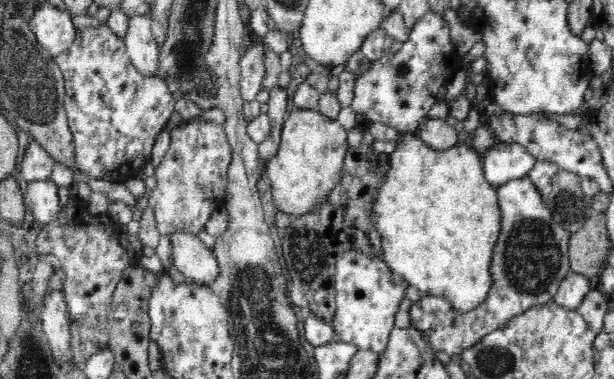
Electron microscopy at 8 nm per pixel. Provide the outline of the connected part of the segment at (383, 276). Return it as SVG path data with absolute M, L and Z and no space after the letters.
M351 252L339 258L335 274L337 303L332 320L332 327L339 340L380 355L387 348L389 335L395 327L395 315L406 298L405 290L409 286L400 274L385 265L382 255L377 254L377 258L371 258L369 254Z

